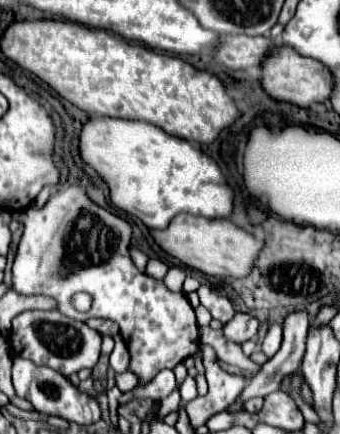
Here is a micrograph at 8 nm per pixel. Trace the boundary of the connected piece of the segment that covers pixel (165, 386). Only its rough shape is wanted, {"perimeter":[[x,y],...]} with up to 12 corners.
{"perimeter":[[172,370],[158,372],[148,384],[124,392],[118,404],[164,400],[176,390]]}

